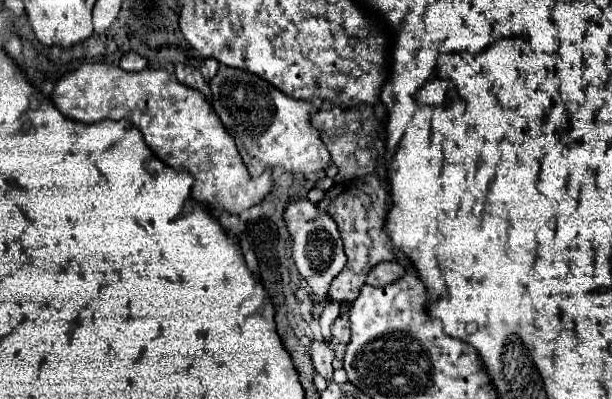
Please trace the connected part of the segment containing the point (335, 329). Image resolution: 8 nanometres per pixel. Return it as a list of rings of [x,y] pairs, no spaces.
[[[339,316],[333,326],[331,326],[331,334],[333,334],[333,342],[335,344],[343,344],[347,346],[351,340],[351,332],[349,332],[349,318],[347,316]]]

